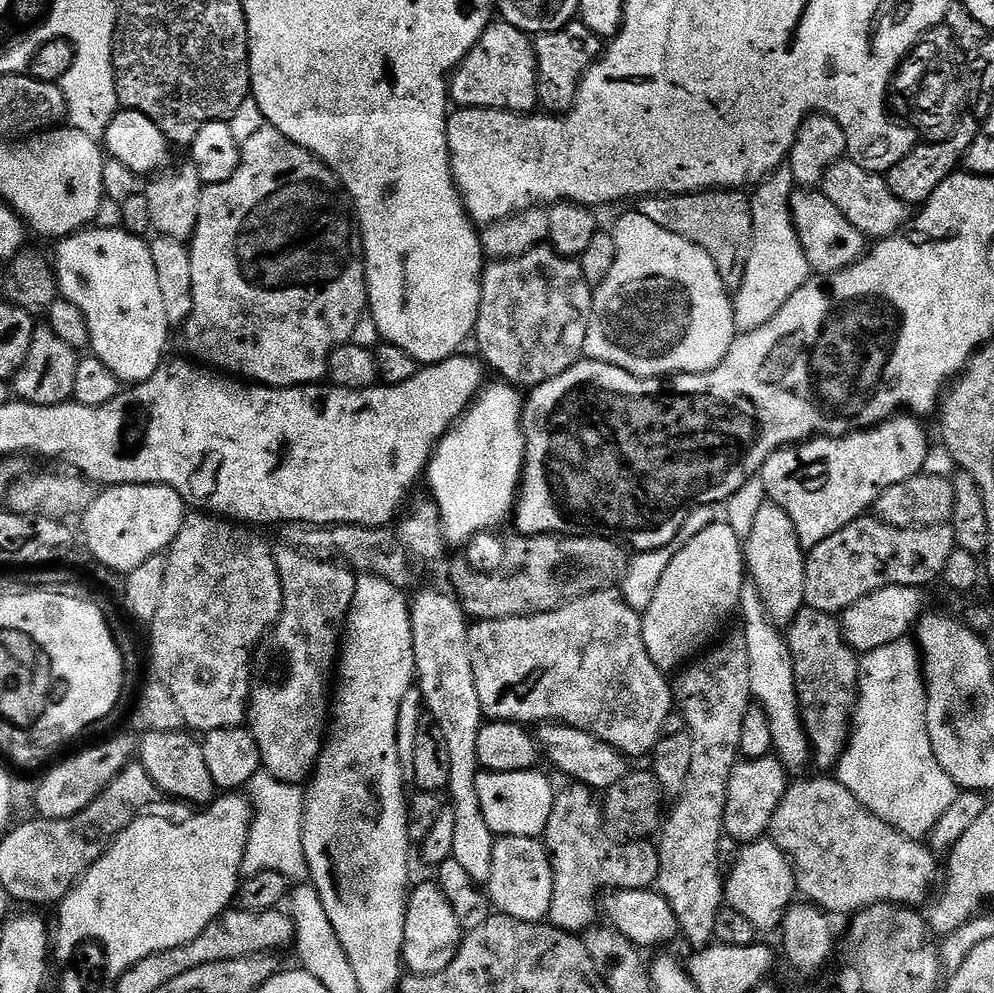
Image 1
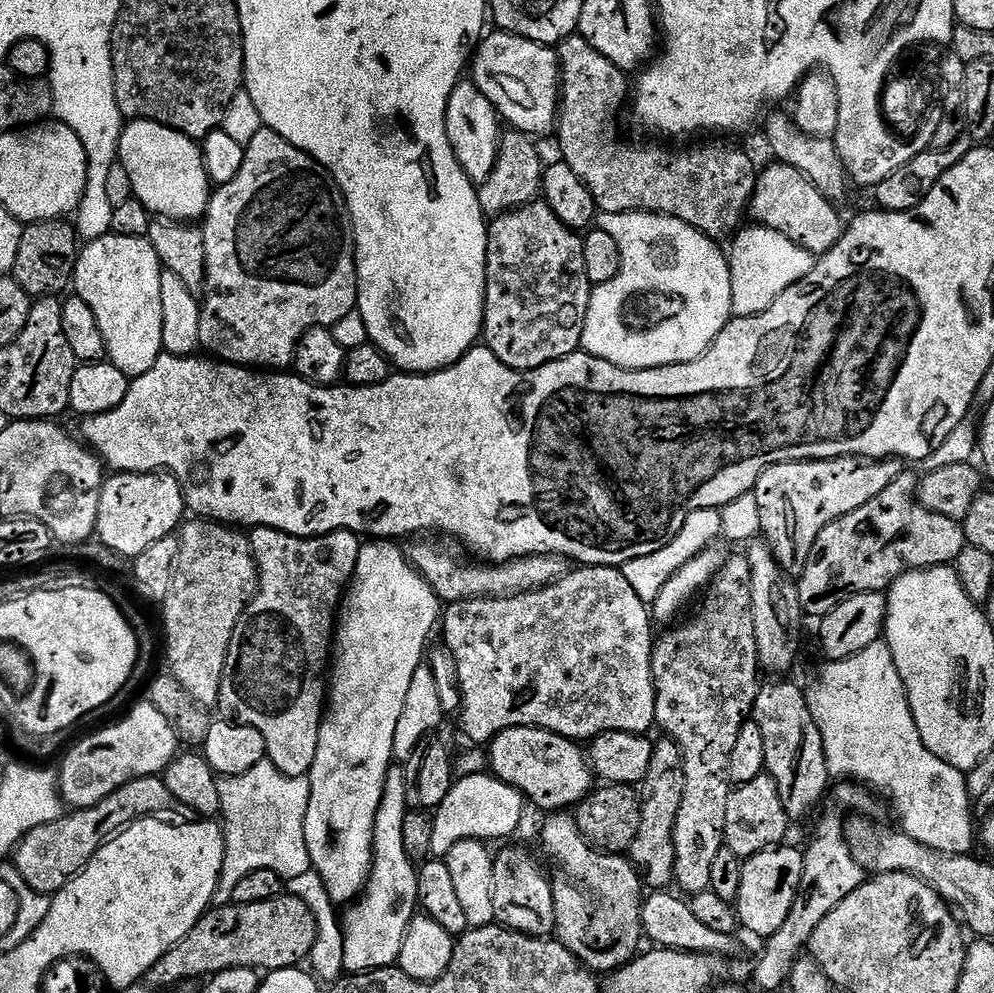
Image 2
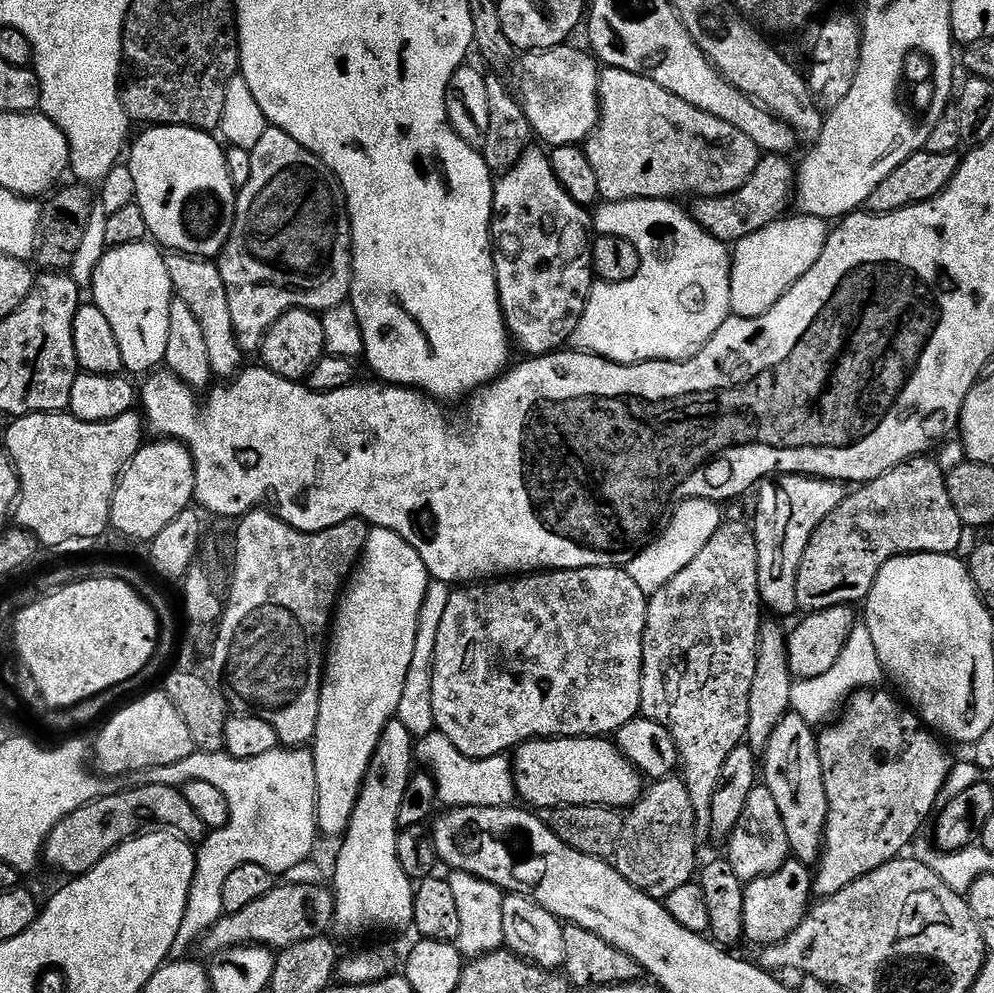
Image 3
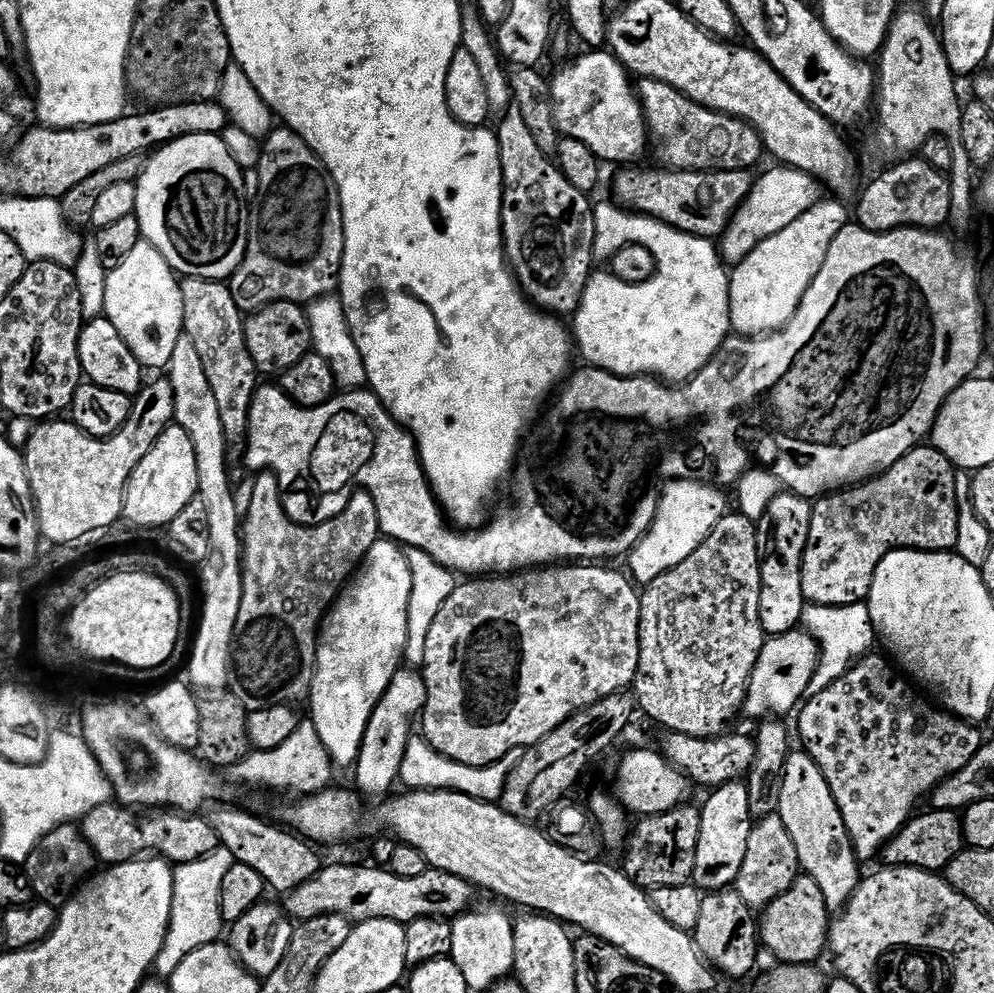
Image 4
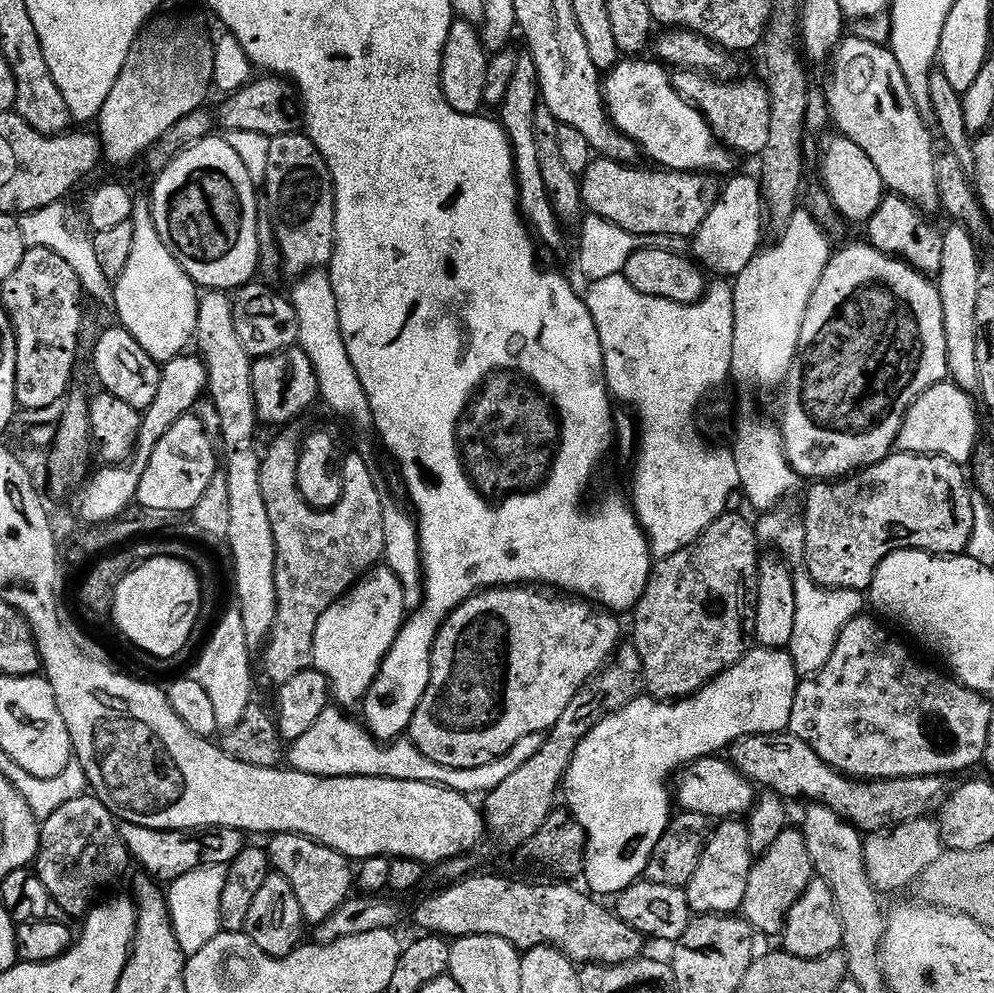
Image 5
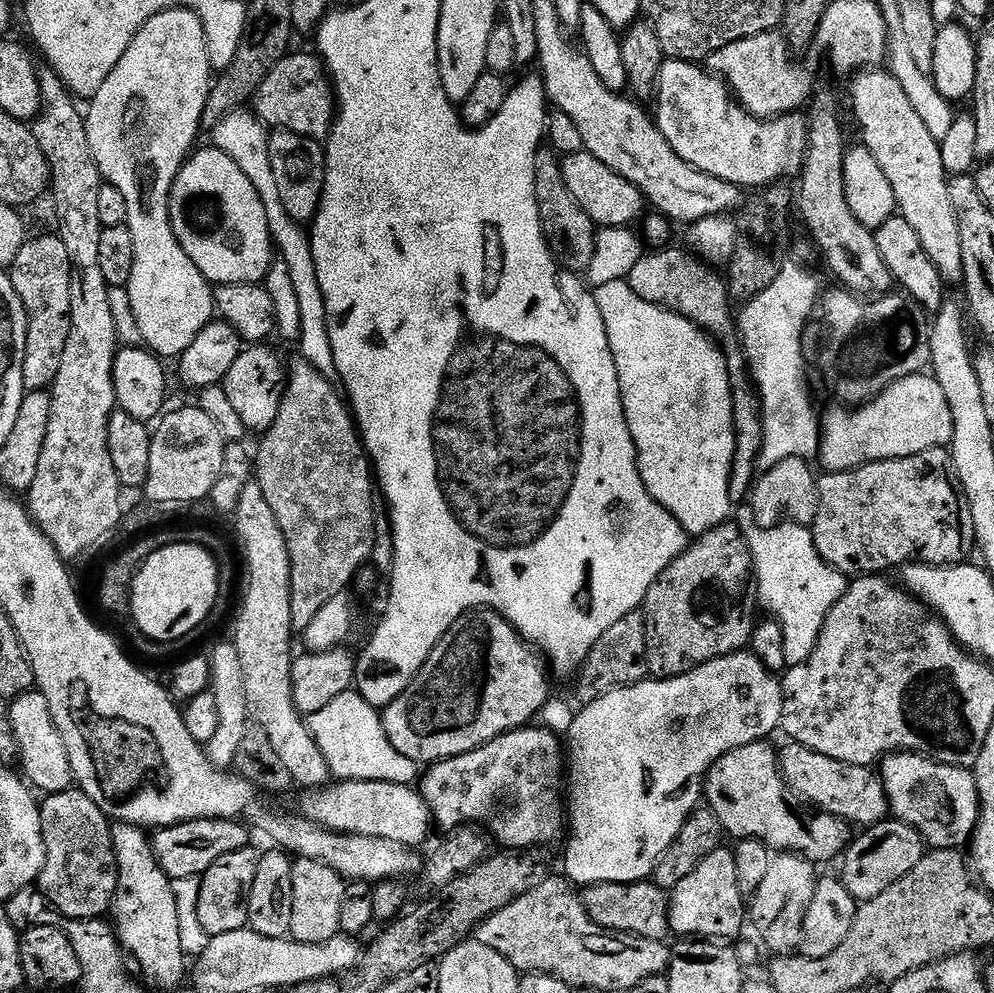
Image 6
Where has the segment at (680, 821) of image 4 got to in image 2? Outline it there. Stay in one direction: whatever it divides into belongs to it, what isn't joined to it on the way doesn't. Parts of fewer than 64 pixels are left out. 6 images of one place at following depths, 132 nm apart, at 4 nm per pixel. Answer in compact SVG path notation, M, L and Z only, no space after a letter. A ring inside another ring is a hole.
M671 738L656 740L643 784L639 785L640 825L630 849L632 865L641 881L649 889L664 890L675 881L674 874L674 826L678 818L678 806L682 806L682 794L686 790L684 755Z

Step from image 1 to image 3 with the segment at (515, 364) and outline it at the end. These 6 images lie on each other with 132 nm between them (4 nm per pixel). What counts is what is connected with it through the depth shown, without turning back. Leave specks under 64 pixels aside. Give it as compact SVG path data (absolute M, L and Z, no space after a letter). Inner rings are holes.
M529 148L509 172L503 173L492 194L492 239L498 253L496 289L500 291L500 309L504 312L504 323L508 325L515 347L517 344L532 358L563 349L571 341L594 283L593 213L570 198L554 174L549 153L539 152L538 148Z

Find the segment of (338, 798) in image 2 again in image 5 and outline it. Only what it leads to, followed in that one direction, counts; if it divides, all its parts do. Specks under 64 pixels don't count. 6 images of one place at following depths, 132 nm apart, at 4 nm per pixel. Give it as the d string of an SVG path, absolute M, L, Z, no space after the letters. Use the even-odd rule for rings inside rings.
M386 566L365 572L347 594L318 618L312 662L316 671L328 679L331 699L337 705L359 705L363 701L405 619L402 582Z

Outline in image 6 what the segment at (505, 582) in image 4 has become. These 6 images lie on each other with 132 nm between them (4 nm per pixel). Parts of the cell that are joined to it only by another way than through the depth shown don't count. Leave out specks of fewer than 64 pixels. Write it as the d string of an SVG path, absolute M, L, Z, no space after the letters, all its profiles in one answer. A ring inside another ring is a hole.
M481 608L467 612L466 615L456 619L454 626L450 626L450 630L438 642L438 646L434 646L430 658L426 658L422 670L413 678L407 690L398 698L394 698L394 702L390 702L382 709L386 738L390 738L390 744L394 746L394 750L398 750L398 754L406 754L406 758L410 758L418 766L431 766L440 760L449 760L455 756L473 752L476 748L489 744L491 740L498 738L502 734L512 732L516 728L525 727L529 722L535 721L544 703L550 699L550 692L548 692L549 673L546 671L546 668L546 673L544 673L544 668L540 665L539 659L541 660L541 657L538 655L537 649L516 631L516 627L505 616L500 615L498 612L493 612L490 608Z

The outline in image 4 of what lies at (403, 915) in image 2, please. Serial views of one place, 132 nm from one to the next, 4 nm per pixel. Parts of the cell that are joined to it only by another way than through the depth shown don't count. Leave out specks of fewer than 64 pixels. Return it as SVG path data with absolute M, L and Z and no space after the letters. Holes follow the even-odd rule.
M408 666L401 667L400 671L394 674L390 686L386 686L386 694L382 694L378 706L374 706L374 714L370 714L366 734L362 738L360 757L354 765L357 784L355 787L365 797L368 795L384 798L393 791L392 783L396 784L400 779L400 767L406 754L407 742L414 735L412 723L415 720L417 723L425 702L426 682L423 675L419 671L411 672Z

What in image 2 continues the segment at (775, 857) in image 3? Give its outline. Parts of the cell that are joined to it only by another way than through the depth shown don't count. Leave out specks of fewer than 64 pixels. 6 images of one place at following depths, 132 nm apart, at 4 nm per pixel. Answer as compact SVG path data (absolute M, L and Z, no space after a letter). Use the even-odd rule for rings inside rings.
M762 775L750 782L733 787L726 802L726 830L724 846L737 856L747 858L785 843L790 821L782 806L778 786L770 775Z

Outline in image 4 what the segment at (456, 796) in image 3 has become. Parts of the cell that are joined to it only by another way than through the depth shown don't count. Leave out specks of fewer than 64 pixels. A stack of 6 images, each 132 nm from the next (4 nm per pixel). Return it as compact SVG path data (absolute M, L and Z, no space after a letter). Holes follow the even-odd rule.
M414 734L407 742L399 781L413 791L454 791L474 797L476 800L495 803L504 792L506 778L522 760L525 750L524 747L514 747L510 753L489 767L470 767L446 759L440 752L433 750L421 735Z

